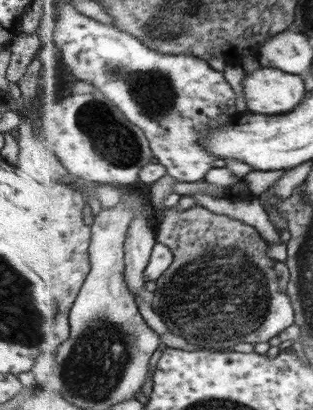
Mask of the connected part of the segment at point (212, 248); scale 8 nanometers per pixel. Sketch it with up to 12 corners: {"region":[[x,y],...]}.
{"region":[[197,205],[156,234],[152,309],[205,349],[295,324],[254,226]]}

